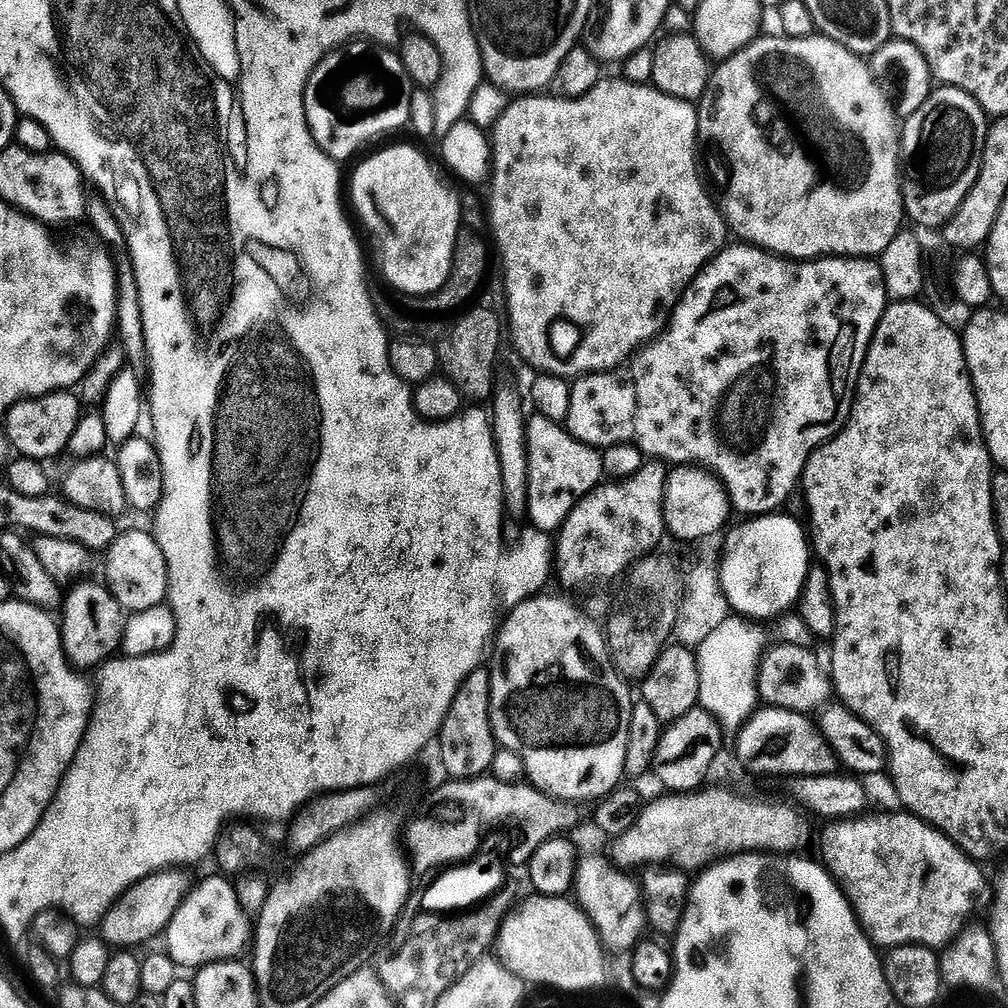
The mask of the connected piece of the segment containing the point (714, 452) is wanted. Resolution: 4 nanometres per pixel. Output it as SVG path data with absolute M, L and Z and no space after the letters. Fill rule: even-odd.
M743 242L733 243L731 246L721 248L708 265L692 280L692 285L689 286L684 292L684 297L676 303L676 308L672 311L671 317L668 322L668 327L665 331L661 332L655 340L649 340L635 356L624 361L618 368L612 368L608 372L594 372L587 376L582 376L571 381L572 393L570 394L570 414L566 421L566 431L580 444L589 444L591 448L597 450L605 450L610 447L618 446L619 444L632 444L636 445L645 457L655 457L657 461L667 462L672 466L703 466L711 470L715 475L720 477L724 487L728 490L728 499L732 501L732 507L737 513L741 512L742 515L748 516L744 518L755 518L758 516L767 516L775 513L788 499L792 496L792 491L797 491L798 485L801 483L804 475L804 468L808 464L808 459L815 454L816 450L823 446L828 440L833 440L838 433L844 429L844 424L850 418L852 413L852 404L856 401L856 384L860 380L860 374L864 371L864 365L868 358L868 348L872 345L872 339L876 333L876 327L881 318L884 317L884 312L888 309L890 299L887 294L886 282L883 280L883 270L881 265L872 258L861 258L858 256L830 256L818 260L790 260L783 256L774 256L771 252L765 252L763 248L755 247L751 244ZM772 360L776 364L776 372L778 372L778 384L730 384L740 372L760 364L760 362L768 362Z

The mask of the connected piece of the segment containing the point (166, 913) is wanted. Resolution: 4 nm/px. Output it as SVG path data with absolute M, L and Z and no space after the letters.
M184 870L153 872L145 880L132 885L104 915L98 932L105 944L116 950L136 950L139 944L158 937L165 931L180 904L187 898L190 881Z

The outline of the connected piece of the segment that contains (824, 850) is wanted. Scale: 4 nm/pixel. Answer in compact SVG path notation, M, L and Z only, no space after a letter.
M907 810L893 816L861 814L847 820L833 820L820 832L822 864L829 875L844 889L860 927L880 950L900 948L903 944L922 944L933 950L952 943L956 933L965 927L968 915L976 904L976 895L984 888L984 872L979 863L960 851L949 836L928 827Z

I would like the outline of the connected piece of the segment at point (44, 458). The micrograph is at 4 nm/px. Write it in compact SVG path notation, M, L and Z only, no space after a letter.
M65 390L33 396L31 399L21 400L9 409L2 423L8 431L8 440L17 448L21 457L28 457L36 461L49 462L56 455L67 453L68 443L78 426L82 409L81 397L75 396L75 391Z

